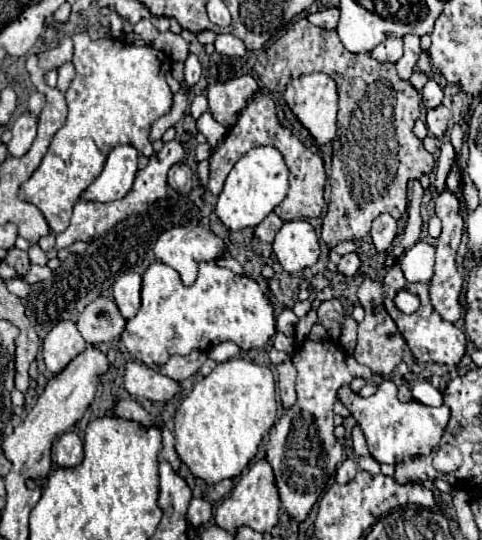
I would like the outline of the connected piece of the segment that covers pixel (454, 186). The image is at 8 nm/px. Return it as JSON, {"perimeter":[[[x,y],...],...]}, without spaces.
{"perimeter":[[[456,166],[452,168],[452,172],[448,174],[448,178],[446,178],[446,186],[448,186],[448,190],[450,192],[454,192],[458,198],[462,198],[462,186],[460,186],[460,174],[456,174]]]}

